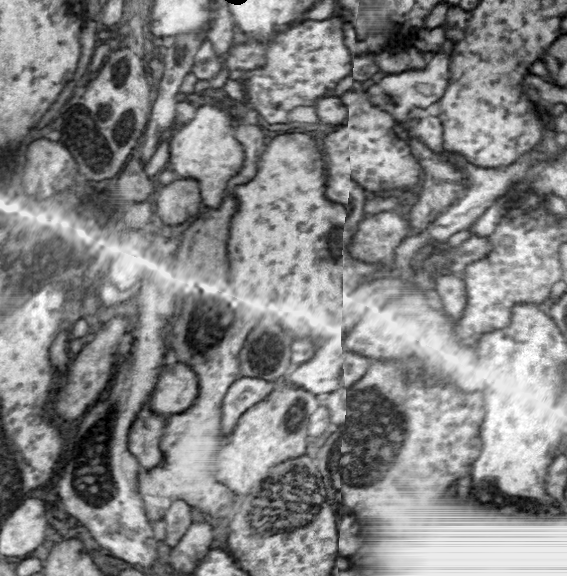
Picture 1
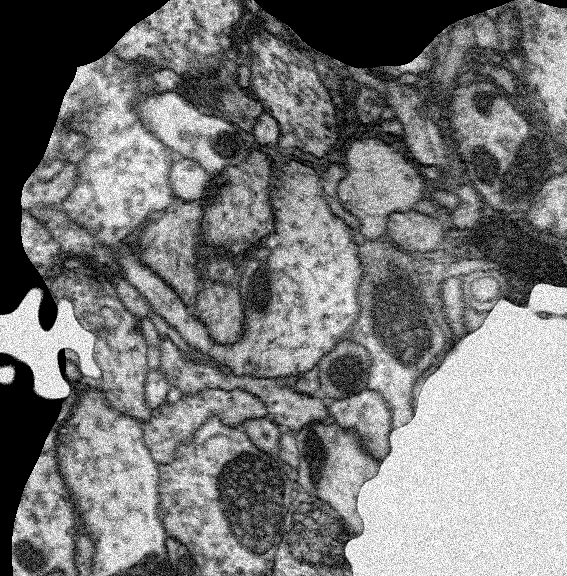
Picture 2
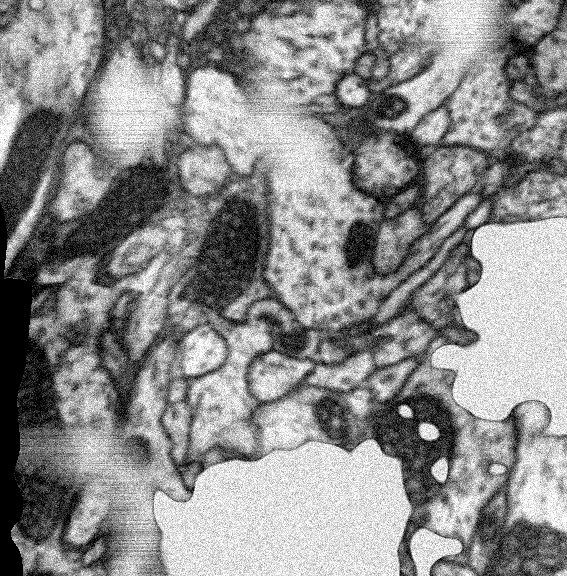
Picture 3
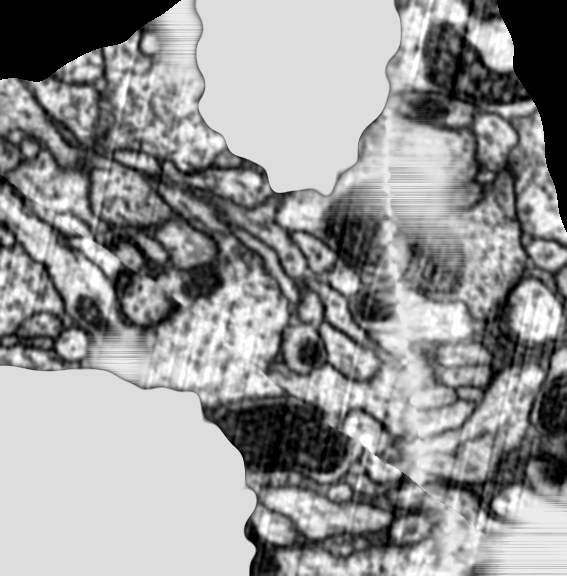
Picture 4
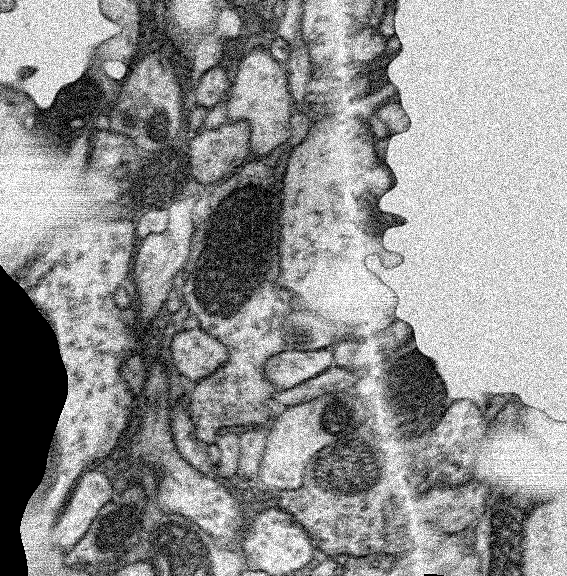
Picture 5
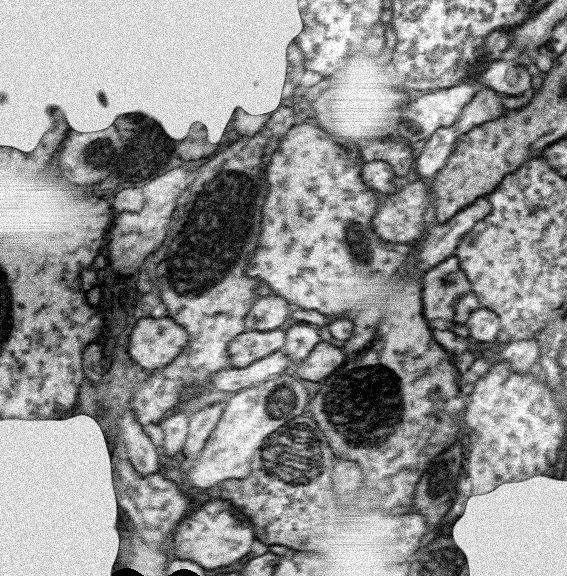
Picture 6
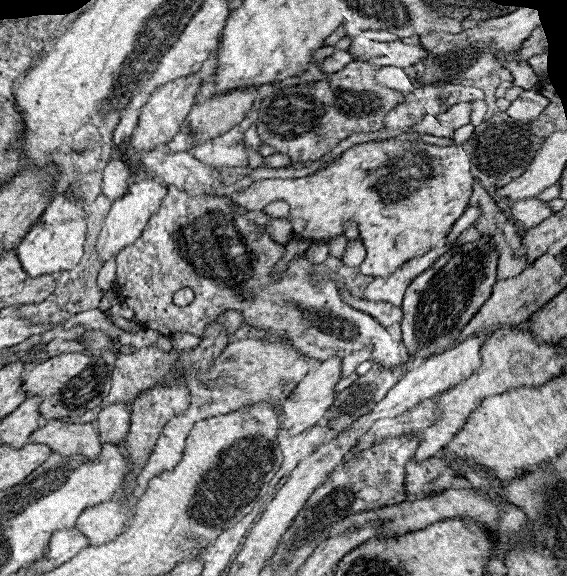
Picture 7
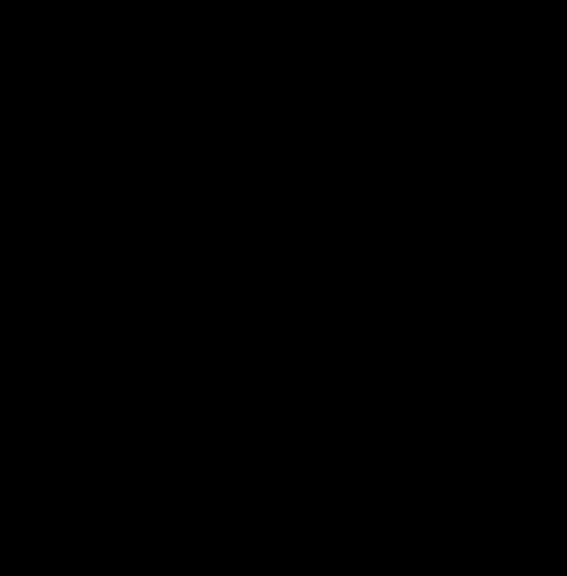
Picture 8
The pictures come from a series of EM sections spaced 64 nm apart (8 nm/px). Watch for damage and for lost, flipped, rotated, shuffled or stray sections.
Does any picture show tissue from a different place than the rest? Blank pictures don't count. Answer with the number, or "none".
7

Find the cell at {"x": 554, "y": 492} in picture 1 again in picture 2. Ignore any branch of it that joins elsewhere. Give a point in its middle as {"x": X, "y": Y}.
{"x": 83, "y": 555}

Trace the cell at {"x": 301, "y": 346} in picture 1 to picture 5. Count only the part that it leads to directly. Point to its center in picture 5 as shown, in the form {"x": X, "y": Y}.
{"x": 352, "y": 356}

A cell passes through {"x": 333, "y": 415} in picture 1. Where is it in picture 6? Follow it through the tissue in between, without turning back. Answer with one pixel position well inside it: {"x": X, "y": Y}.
{"x": 365, "y": 325}

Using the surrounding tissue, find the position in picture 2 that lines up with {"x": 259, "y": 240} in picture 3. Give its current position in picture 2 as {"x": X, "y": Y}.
{"x": 364, "y": 288}

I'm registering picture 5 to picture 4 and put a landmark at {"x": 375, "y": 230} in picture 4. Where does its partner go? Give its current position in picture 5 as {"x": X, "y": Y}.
{"x": 410, "y": 391}

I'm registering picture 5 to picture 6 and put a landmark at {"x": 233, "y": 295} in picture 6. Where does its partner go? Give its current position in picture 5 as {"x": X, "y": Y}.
{"x": 266, "y": 310}

